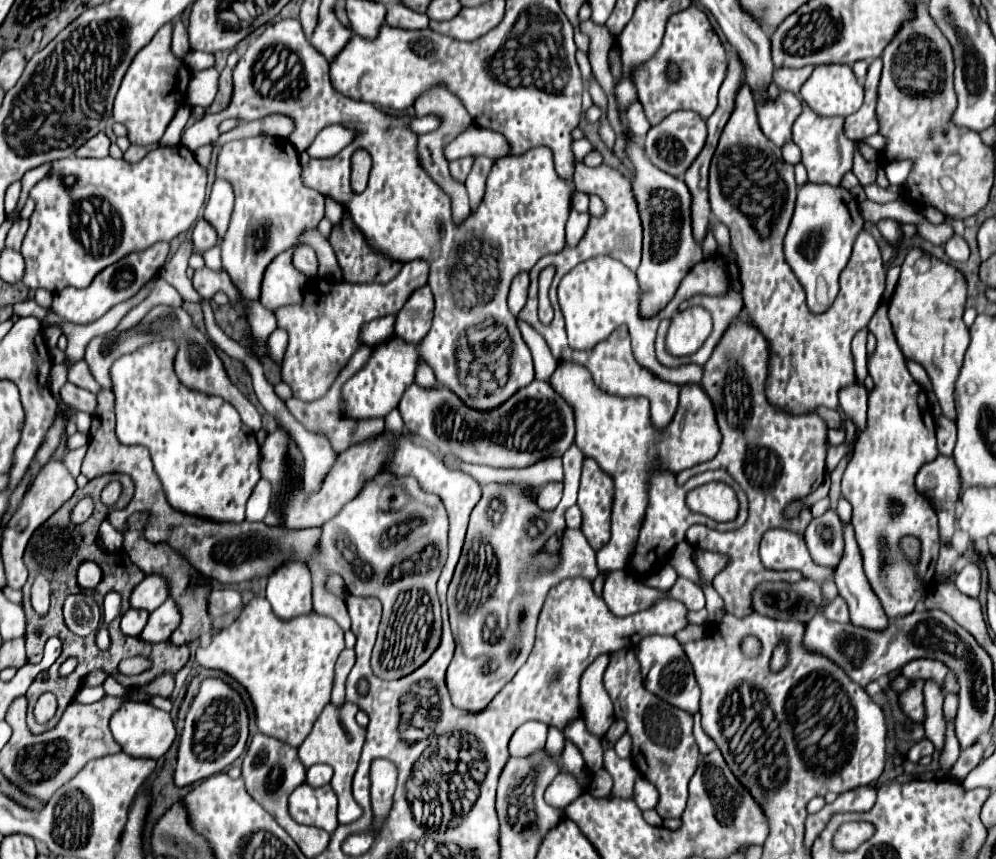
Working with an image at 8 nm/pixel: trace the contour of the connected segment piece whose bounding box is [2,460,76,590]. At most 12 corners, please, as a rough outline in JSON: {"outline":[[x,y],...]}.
{"outline":[[46,462],[2,534],[6,584],[22,590],[24,548],[72,494],[62,462]]}

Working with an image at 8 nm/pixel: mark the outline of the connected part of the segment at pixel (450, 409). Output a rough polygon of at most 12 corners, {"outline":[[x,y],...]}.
{"outline":[[534,380],[490,412],[412,384],[406,430],[470,464],[562,456],[574,408]]}

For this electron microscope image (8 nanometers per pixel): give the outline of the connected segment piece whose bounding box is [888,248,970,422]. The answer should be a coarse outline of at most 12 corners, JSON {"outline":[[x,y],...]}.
{"outline":[[908,250],[888,304],[904,356],[928,372],[942,414],[970,340],[966,276]]}

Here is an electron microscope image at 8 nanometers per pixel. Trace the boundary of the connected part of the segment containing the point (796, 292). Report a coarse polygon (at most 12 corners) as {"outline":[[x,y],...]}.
{"outline":[[744,80],[710,166],[768,402],[838,408],[886,270],[864,230],[824,314],[786,266],[794,166]]}

